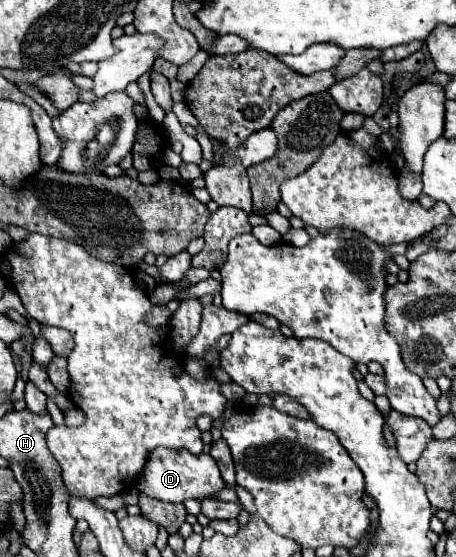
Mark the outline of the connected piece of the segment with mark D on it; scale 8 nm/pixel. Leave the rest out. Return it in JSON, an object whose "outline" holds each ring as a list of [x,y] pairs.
{"outline":[[[158,447],[156,451],[152,451],[152,455],[148,455],[148,463],[144,465],[144,471],[140,471],[136,483],[136,489],[140,493],[170,503],[184,503],[186,499],[206,499],[224,487],[226,485],[220,479],[216,461],[208,453],[200,453],[196,457],[190,451],[166,449],[166,447]]]}

